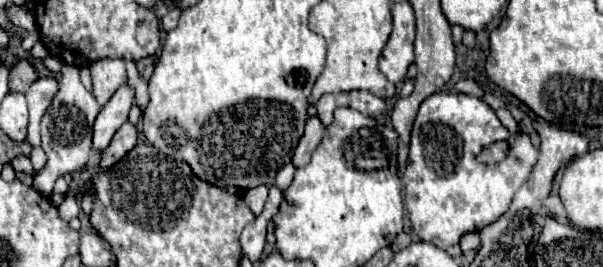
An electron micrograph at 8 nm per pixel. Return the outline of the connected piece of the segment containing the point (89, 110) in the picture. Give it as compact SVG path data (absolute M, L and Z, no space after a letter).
M72 64L62 66L62 80L60 80L60 90L52 100L52 106L46 110L42 118L42 148L48 156L46 166L36 172L34 176L34 188L42 192L42 196L50 196L56 178L64 176L66 172L76 172L82 170L92 154L92 128L94 120L100 112L98 102L94 100L92 92L88 92L82 82L78 68Z

